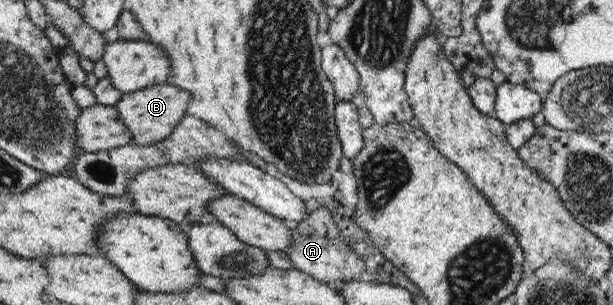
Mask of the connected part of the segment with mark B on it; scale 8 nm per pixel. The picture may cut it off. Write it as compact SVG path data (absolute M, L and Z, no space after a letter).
M163 83L121 94L113 106L118 119L129 132L128 145L144 147L158 143L170 135L173 127L185 116L189 100L190 93L185 89Z

